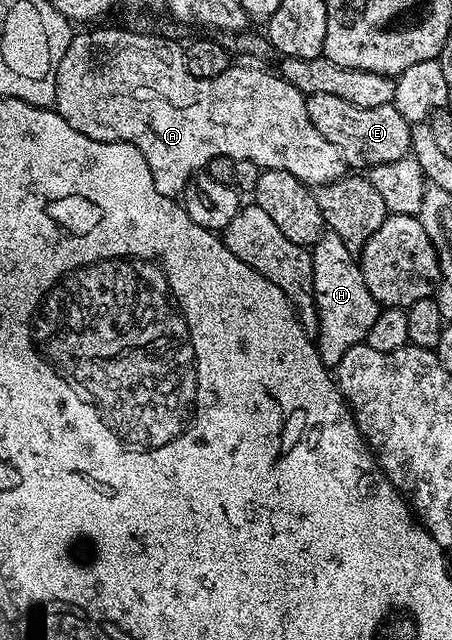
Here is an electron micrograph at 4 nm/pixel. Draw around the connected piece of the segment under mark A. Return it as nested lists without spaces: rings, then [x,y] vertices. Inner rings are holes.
[[[92,29],[89,33],[77,32],[73,36],[70,47],[66,47],[66,55],[62,55],[62,63],[58,63],[54,108],[62,115],[62,119],[66,119],[66,123],[70,123],[70,127],[74,127],[74,131],[82,131],[82,135],[86,135],[90,139],[125,141],[138,147],[138,151],[142,151],[142,155],[150,167],[154,187],[158,187],[158,191],[162,191],[162,195],[173,199],[179,198],[183,194],[186,183],[191,179],[193,173],[203,170],[211,157],[229,157],[231,161],[252,161],[261,171],[285,169],[290,171],[290,175],[294,175],[309,187],[319,187],[328,185],[332,181],[341,180],[345,176],[346,166],[340,149],[334,147],[334,143],[330,143],[330,139],[326,139],[326,135],[322,135],[318,131],[318,127],[314,127],[314,123],[310,123],[310,119],[306,115],[305,94],[299,93],[294,86],[286,83],[283,77],[275,72],[272,73],[267,73],[264,69],[247,69],[246,66],[236,63],[226,71],[222,71],[222,75],[218,75],[214,79],[194,79],[194,75],[190,75],[190,71],[186,71],[184,51],[179,44],[176,46],[174,42],[167,41],[164,37],[155,37],[152,33],[135,33],[132,29]]]

